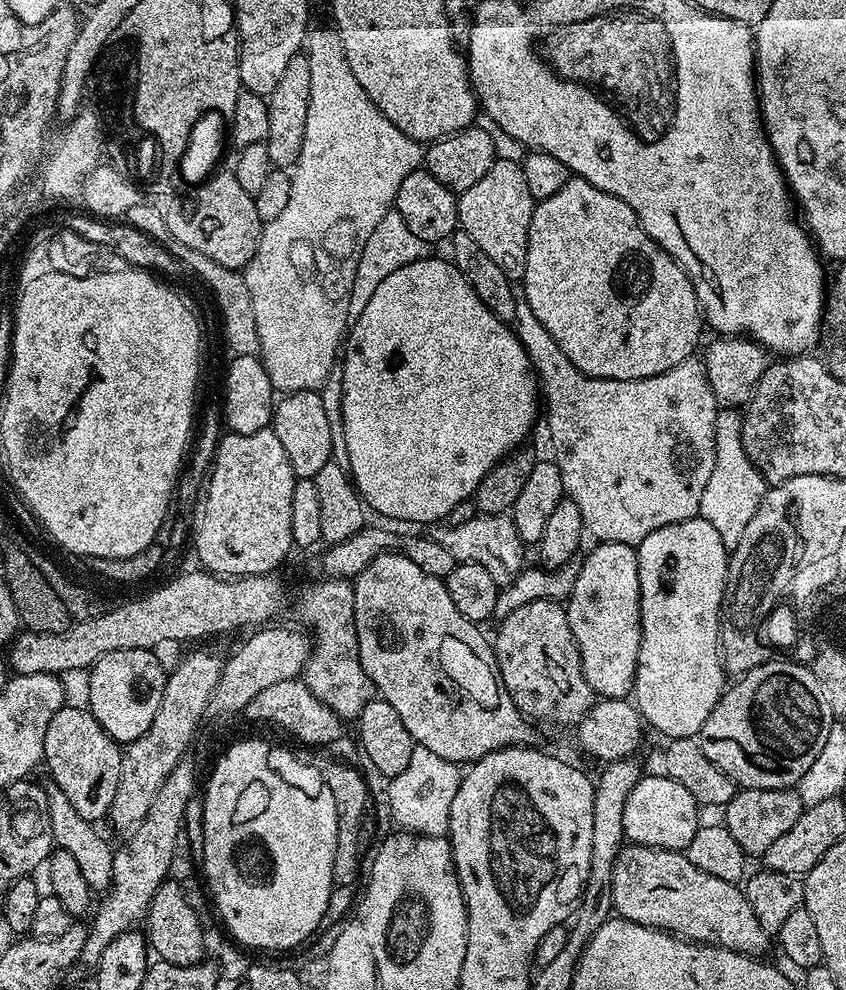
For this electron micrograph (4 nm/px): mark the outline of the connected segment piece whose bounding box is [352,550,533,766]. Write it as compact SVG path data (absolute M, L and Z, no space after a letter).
M393 550L378 554L362 574L354 577L352 589L362 670L372 679L379 699L398 710L398 718L402 718L419 747L434 750L438 758L468 766L491 752L533 743L533 725L514 706L514 698L510 698L500 677L489 637L487 640L473 621L458 614L458 606L454 606L447 583L441 577L424 573L410 558Z

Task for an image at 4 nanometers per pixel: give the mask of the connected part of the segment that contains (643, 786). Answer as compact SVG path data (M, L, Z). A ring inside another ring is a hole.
M663 774L641 775L634 790L630 790L630 798L626 798L626 810L622 810L625 841L651 848L687 850L690 838L702 827L699 811L694 794L686 786Z

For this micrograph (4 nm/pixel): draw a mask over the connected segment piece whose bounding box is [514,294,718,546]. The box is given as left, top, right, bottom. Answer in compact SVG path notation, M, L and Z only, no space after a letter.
M517 295L514 302L514 331L516 337L522 342L522 346L528 351L528 357L532 363L532 370L536 374L537 381L542 385L542 404L548 407L548 432L552 435L552 440L556 443L556 456L554 455L554 462L560 468L562 474L562 482L564 483L564 490L567 499L573 500L578 505L578 510L582 513L582 522L584 523L584 531L590 537L593 536L593 541L603 542L609 544L610 542L618 542L619 544L630 544L638 546L642 542L642 538L646 538L646 534L654 534L654 530L662 530L662 526L670 526L671 524L677 524L683 520L694 520L699 517L700 503L702 502L702 490L706 490L706 482L710 479L710 474L714 470L714 422L718 411L718 405L714 396L714 391L711 390L710 382L707 380L707 372L704 369L704 361L700 358L689 358L678 362L678 366L674 366L670 370L666 370L662 374L658 374L654 378L638 378L637 380L599 380L593 376L587 376L582 374L576 367L570 362L570 358L566 358L566 354L562 354L562 350L558 350L558 342L554 342L554 338L550 338L550 334L546 331L546 326L542 326L542 322L538 322L538 318L534 318L534 310L530 310L530 302L526 302L524 295Z

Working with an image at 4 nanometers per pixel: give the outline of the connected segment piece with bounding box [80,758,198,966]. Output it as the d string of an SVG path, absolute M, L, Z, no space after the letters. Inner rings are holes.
M188 758L181 759L174 770L162 782L150 810L142 823L131 829L128 841L121 848L113 851L114 870L112 871L112 887L103 893L104 900L95 905L92 924L88 928L86 946L82 950L80 960L94 966L102 958L102 950L110 946L123 932L145 919L148 907L154 898L154 890L169 879L170 858L174 858L174 842L182 835L184 815L187 803L197 795L196 772Z

